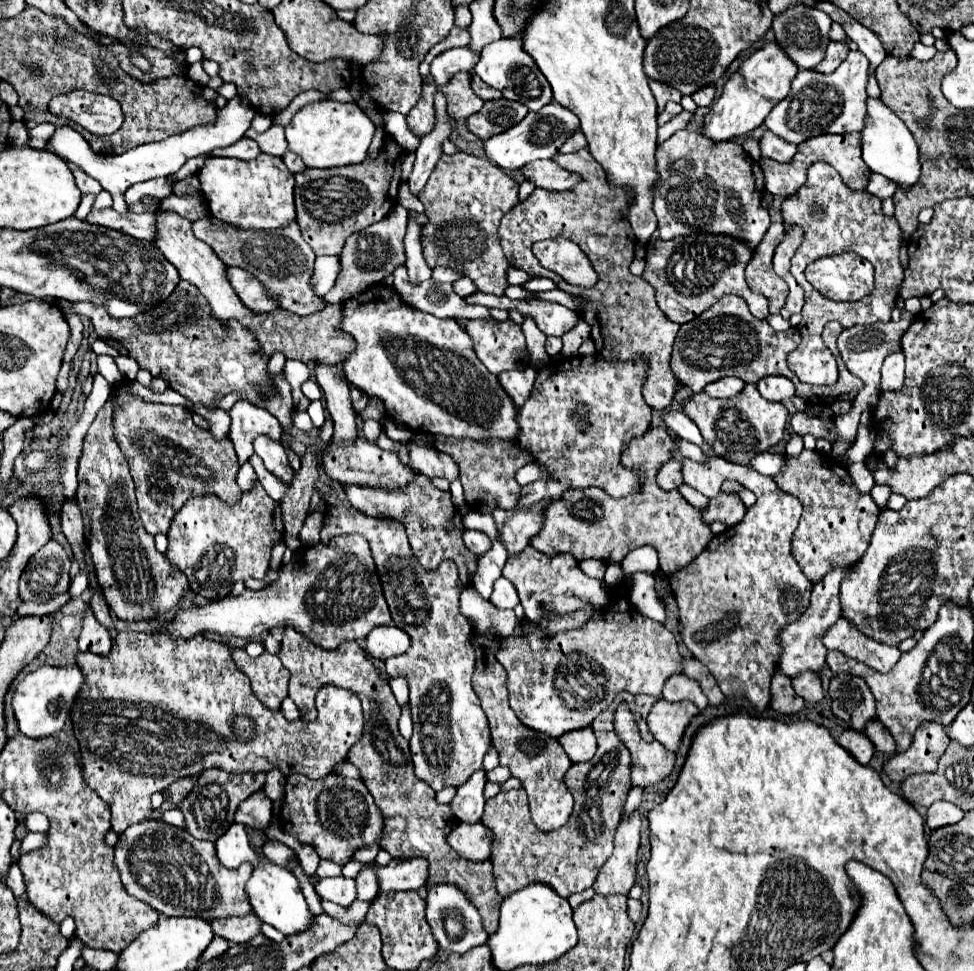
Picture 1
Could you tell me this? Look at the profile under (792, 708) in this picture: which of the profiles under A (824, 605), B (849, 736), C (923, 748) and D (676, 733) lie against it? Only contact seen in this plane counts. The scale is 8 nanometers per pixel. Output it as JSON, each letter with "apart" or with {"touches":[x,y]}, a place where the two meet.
{"A":{"touches":[783,674]},"B":"apart","C":"apart","D":"apart"}

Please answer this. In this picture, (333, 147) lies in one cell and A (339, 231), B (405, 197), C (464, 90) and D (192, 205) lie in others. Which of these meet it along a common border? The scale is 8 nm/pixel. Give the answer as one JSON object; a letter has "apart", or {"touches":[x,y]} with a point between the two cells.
{"A":{"touches":[337,166]},"B":"apart","C":"apart","D":"apart"}

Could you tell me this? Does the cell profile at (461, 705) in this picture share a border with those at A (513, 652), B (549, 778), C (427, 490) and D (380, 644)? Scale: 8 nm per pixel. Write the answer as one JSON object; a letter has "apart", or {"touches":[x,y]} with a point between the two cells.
{"A":"apart","B":{"touches":[475,691]},"C":{"touches":[409,542]},"D":{"touches":[408,639]}}

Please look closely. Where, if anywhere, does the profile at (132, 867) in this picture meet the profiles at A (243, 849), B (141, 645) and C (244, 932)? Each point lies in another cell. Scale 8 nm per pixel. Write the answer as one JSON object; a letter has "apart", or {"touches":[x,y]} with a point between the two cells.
{"A":{"touches":[223,864]},"B":{"touches":[134,824]},"C":{"touches":[231,916]}}

